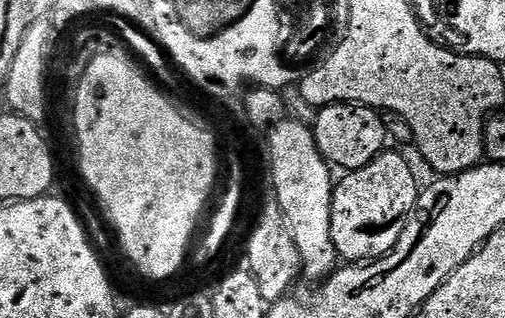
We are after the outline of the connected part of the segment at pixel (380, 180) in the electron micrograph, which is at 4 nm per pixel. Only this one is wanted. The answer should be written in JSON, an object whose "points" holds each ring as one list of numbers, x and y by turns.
{"points":[[385,152,370,164,357,170,347,171,344,179,335,183,332,192,332,211,330,212,330,236,334,236,337,255,348,264,367,264,381,258,394,248,402,236,408,218,418,205,418,185,412,166,400,154]]}

